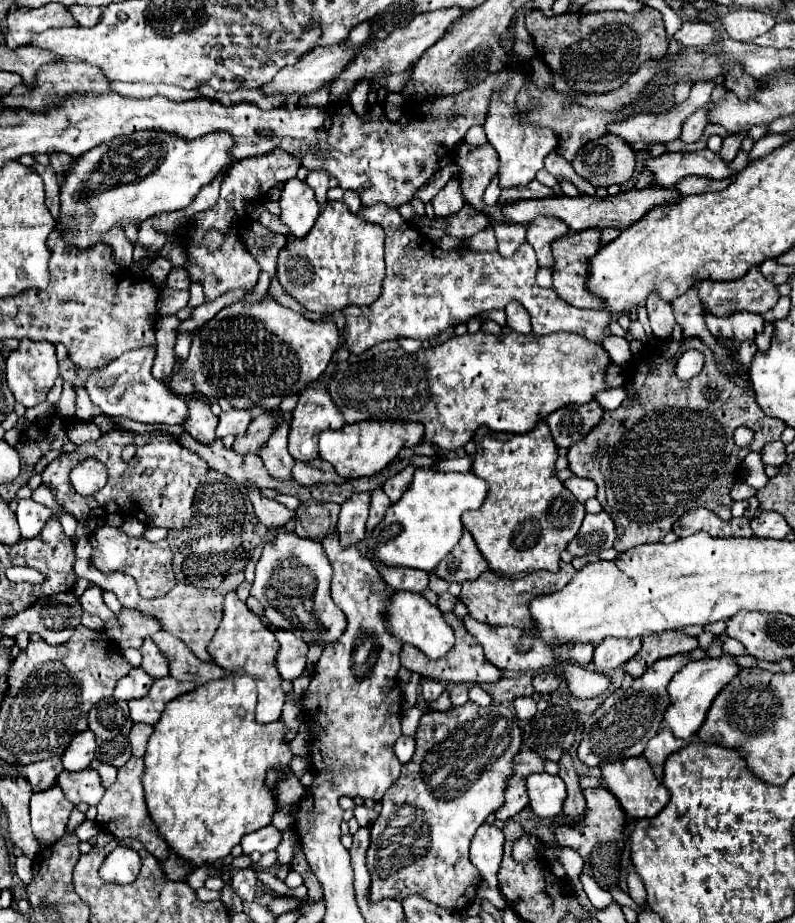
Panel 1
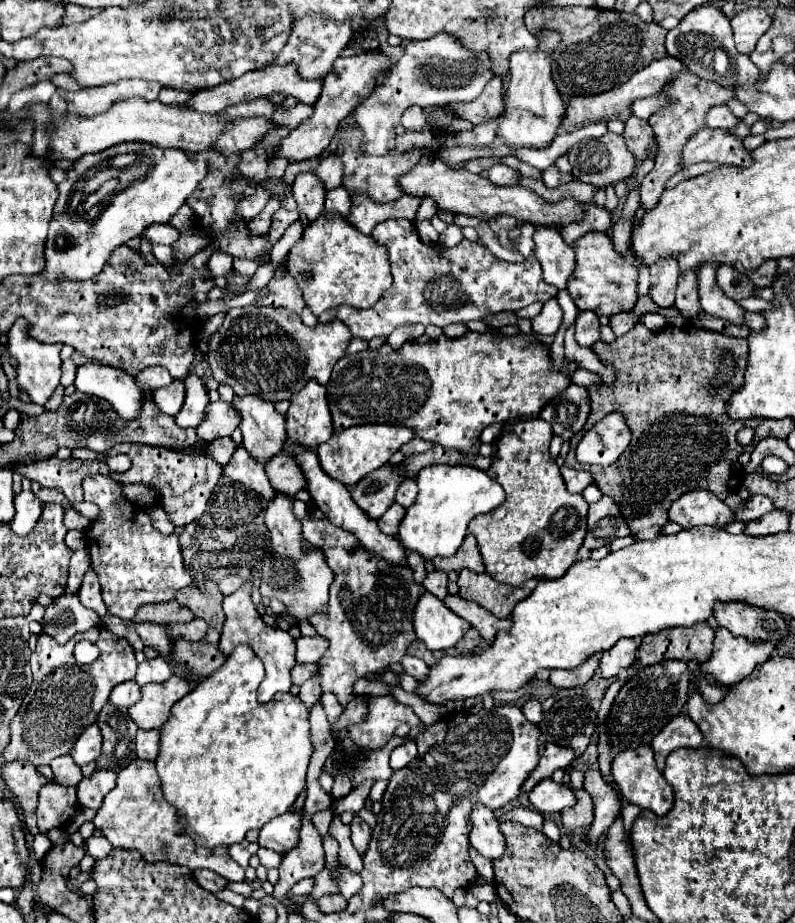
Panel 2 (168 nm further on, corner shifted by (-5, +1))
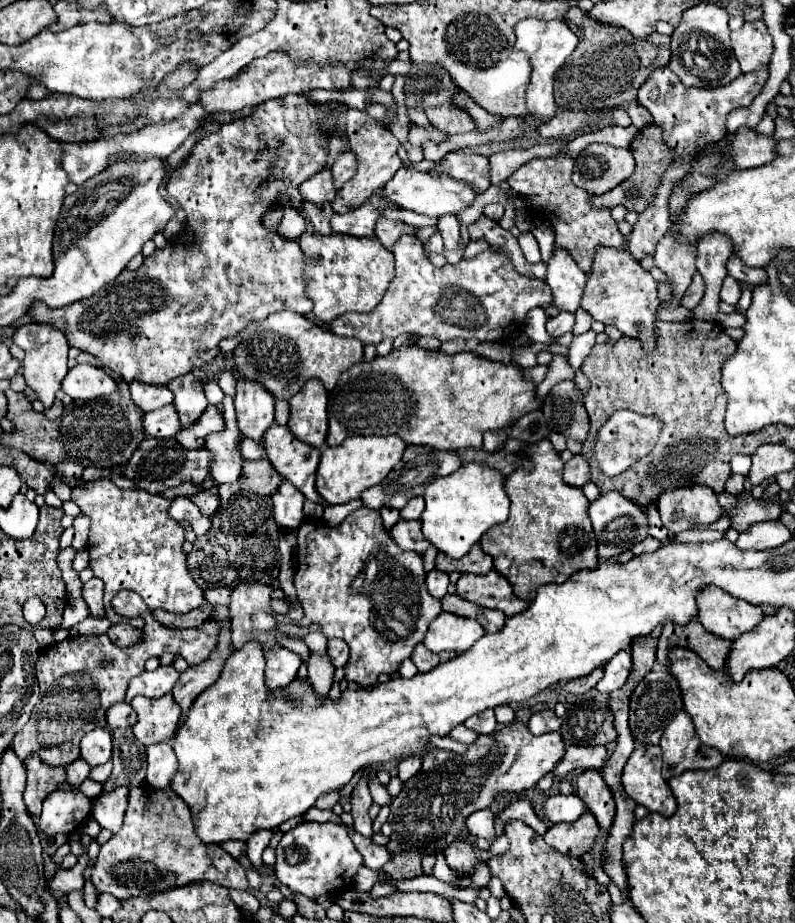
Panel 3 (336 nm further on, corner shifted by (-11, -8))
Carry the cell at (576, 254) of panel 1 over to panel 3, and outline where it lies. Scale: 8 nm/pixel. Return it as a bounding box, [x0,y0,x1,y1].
[582,250,660,354]

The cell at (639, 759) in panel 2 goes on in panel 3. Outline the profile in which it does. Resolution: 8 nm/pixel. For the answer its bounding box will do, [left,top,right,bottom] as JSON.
[622,744,676,816]

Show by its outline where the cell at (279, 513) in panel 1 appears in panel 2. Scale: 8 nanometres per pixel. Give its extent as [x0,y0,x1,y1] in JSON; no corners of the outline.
[224,447,276,501]

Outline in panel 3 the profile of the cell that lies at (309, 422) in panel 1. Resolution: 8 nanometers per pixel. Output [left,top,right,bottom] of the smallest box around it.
[288,378,328,448]

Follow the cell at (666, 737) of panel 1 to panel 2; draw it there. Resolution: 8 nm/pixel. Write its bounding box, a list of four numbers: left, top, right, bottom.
[652,715,704,771]

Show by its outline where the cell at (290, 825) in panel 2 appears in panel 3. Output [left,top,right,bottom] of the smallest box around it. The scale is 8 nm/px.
[276,822,364,900]

